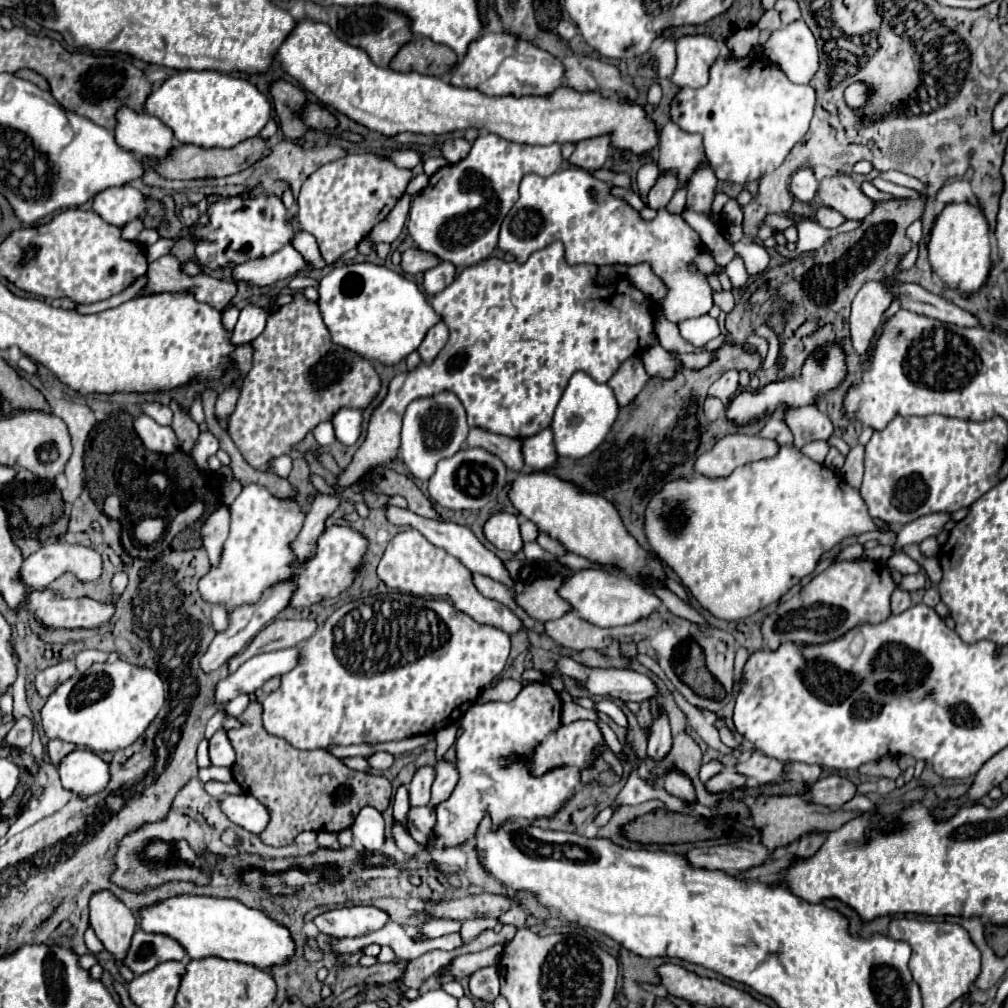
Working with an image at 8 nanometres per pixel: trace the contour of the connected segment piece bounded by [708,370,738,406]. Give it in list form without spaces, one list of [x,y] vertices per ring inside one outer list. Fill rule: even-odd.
[[[738,370],[724,372],[708,390],[710,396],[716,396],[722,400],[722,404],[728,404],[728,398],[738,390]]]

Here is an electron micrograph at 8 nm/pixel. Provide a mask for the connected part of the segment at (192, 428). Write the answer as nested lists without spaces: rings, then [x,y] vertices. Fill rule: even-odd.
[[[178,406],[172,408],[174,410],[174,422],[172,422],[172,430],[176,432],[176,436],[180,438],[180,446],[184,452],[190,452],[198,434],[200,434],[200,428],[198,424],[186,414],[182,412]]]

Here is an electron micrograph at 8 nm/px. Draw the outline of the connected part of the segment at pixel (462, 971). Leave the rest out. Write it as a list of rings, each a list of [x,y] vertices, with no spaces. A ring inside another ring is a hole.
[[[482,950],[482,952],[476,952],[476,954],[464,954],[464,956],[458,956],[452,960],[452,976],[454,978],[462,978],[462,976],[468,976],[484,966],[490,966],[494,960],[494,954],[490,950]]]

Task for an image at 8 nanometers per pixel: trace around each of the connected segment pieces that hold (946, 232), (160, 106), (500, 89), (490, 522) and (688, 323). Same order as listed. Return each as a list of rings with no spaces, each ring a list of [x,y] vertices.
[[[952,202],[936,216],[932,236],[928,242],[928,258],[932,270],[950,286],[960,288],[966,294],[972,294],[984,286],[988,278],[992,260],[990,260],[990,230],[984,210],[970,202]]]
[[[182,70],[172,74],[158,90],[154,90],[146,102],[144,110],[148,114],[158,116],[172,132],[178,142],[204,146],[204,148],[232,148],[248,138],[254,138],[260,134],[260,130],[266,126],[266,122],[272,116],[272,106],[268,98],[248,80],[234,78],[230,74],[222,74],[216,70]]]
[[[484,34],[470,42],[466,54],[452,66],[450,84],[460,88],[474,88],[490,96],[504,94],[550,94],[562,84],[564,66],[550,52],[536,48],[512,34]]]
[[[496,512],[484,524],[484,536],[498,550],[518,552],[522,548],[522,538],[518,530],[518,518],[510,512]]]
[[[708,314],[700,316],[700,318],[690,318],[690,320],[684,320],[678,324],[680,326],[680,334],[696,344],[696,346],[704,346],[708,340],[720,336],[720,326],[714,318],[710,318]]]

